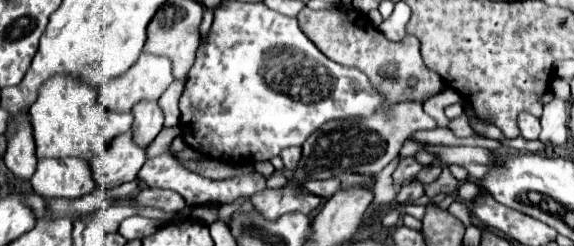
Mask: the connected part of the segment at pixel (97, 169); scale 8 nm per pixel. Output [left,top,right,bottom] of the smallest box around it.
[90,131,146,191]

